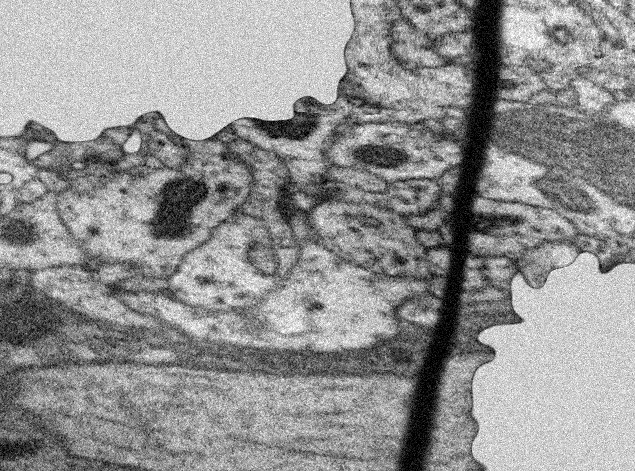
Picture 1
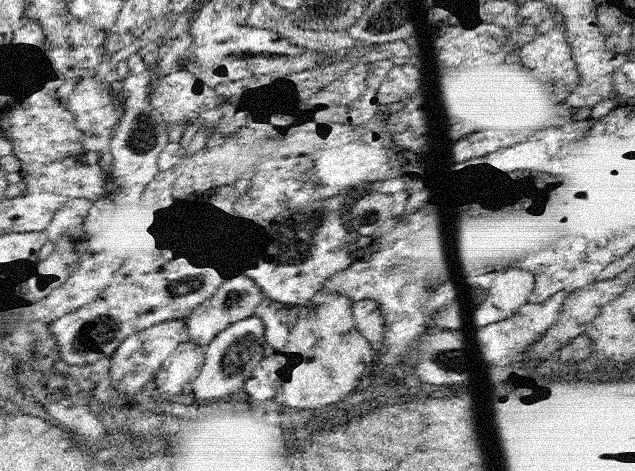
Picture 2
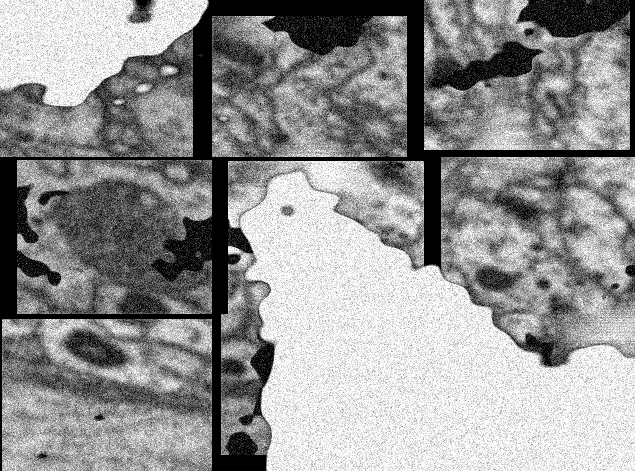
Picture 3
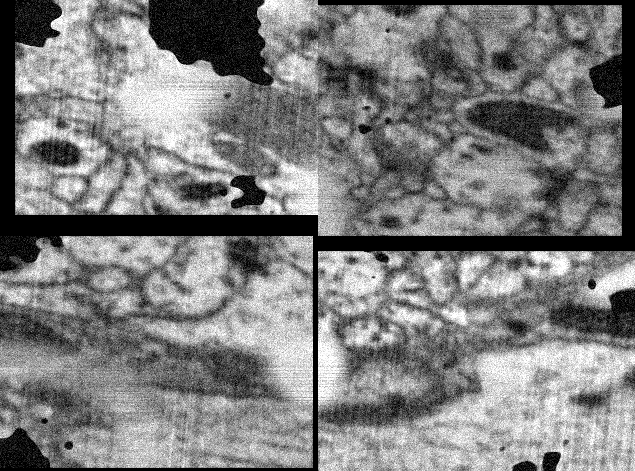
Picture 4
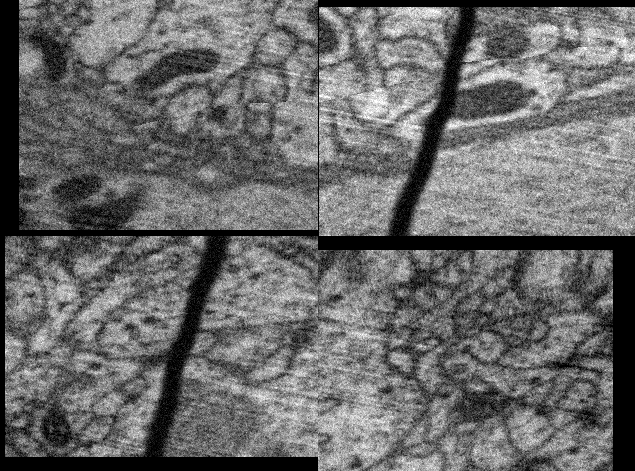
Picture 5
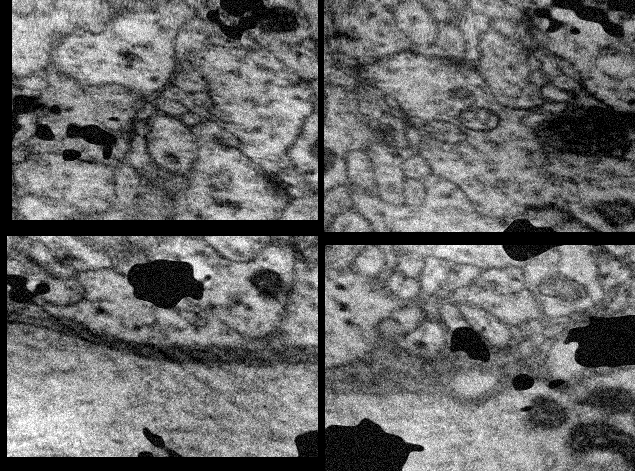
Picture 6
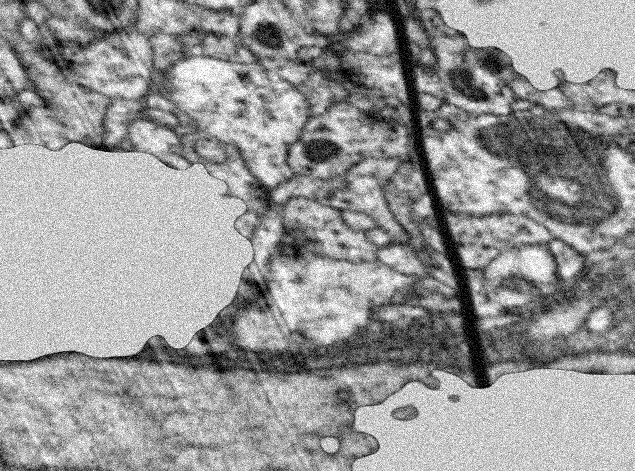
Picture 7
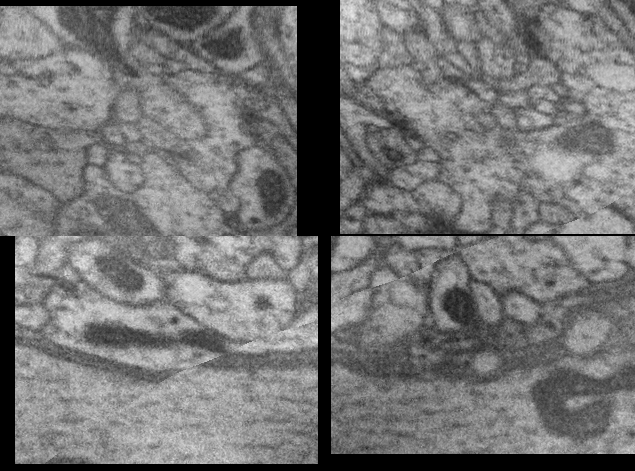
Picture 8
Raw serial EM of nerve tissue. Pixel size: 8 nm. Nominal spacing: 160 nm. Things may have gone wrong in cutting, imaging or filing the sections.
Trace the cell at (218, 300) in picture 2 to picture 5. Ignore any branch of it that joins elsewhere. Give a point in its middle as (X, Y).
(274, 46)

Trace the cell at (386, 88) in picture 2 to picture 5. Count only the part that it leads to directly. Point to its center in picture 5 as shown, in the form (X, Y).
(82, 334)

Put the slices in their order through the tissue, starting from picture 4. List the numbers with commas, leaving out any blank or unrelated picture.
4, 1, 7, 6, 8, 5, 3, 2

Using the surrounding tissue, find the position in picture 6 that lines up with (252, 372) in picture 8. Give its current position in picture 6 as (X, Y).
(226, 375)

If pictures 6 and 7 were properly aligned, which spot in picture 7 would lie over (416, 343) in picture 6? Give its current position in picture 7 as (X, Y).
(410, 326)

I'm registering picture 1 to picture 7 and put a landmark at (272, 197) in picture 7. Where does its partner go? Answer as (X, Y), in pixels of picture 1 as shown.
(306, 205)

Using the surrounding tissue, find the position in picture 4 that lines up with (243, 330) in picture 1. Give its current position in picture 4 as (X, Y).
(207, 345)

